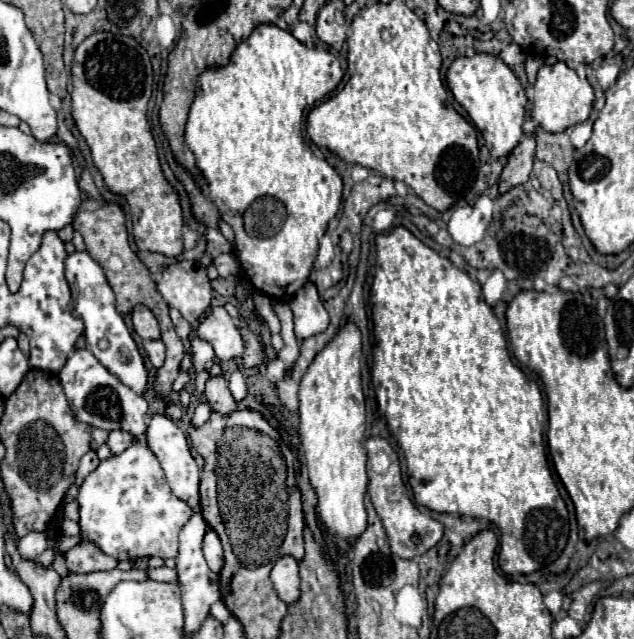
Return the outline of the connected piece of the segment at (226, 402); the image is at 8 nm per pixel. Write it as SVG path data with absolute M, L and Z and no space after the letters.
M212 377L208 383L206 383L206 389L204 389L204 395L210 403L210 407L222 415L228 415L236 409L236 401L232 399L230 391L228 391L228 383L224 377Z

